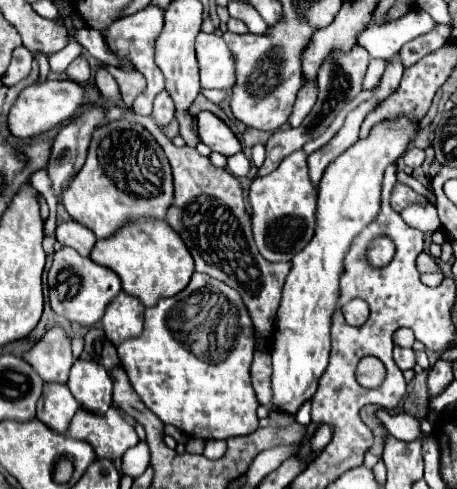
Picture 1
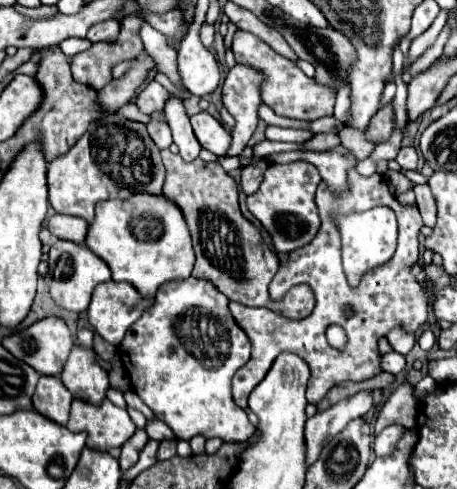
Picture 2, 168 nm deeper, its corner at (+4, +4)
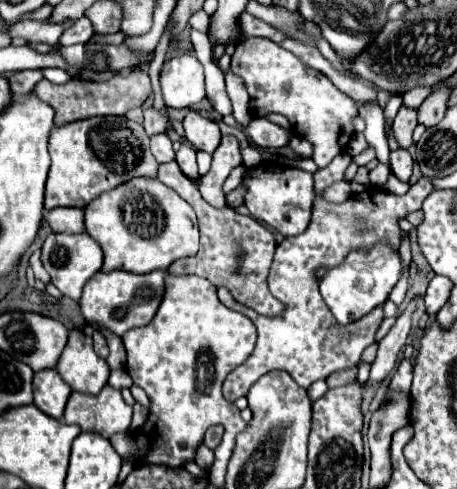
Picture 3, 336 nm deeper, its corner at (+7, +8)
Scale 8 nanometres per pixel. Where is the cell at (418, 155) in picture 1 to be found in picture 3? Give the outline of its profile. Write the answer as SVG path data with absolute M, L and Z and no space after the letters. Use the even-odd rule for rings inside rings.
M399 148L399 150L391 152L391 170L401 182L409 182L409 176L413 170L413 158L411 158L409 150Z

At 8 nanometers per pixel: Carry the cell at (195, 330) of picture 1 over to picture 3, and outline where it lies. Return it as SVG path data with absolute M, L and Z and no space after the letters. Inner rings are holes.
M167 274L163 300L155 318L147 326L131 328L121 338L127 350L127 372L151 400L149 418L139 432L133 432L131 438L135 442L123 442L123 434L117 434L111 438L113 448L125 460L179 468L195 456L209 426L225 424L227 428L235 428L237 422L235 432L241 434L247 424L239 408L223 398L221 386L227 374L251 356L255 338L257 330L253 322L223 306L217 298L217 288L209 280Z

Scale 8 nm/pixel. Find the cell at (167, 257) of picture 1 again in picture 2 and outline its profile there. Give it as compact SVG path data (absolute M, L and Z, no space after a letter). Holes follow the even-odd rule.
M164 194L148 198L132 196L128 200L106 200L104 204L96 204L96 216L88 228L86 246L108 264L112 270L112 280L134 284L142 296L154 296L158 286L168 280L188 278L196 260L188 224L184 224L180 206L172 204L172 200L168 200Z

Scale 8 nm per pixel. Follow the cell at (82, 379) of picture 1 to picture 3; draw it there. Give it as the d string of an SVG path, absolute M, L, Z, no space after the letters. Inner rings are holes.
M71 330L57 362L57 372L75 392L97 394L107 384L109 366L93 350L93 340L81 330Z

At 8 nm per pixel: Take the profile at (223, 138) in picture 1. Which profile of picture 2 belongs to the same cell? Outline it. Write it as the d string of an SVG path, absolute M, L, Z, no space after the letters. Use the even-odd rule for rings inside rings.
M200 112L190 118L190 124L204 150L210 150L216 156L224 156L228 152L228 146L232 142L230 132L214 116L210 116L208 112Z

